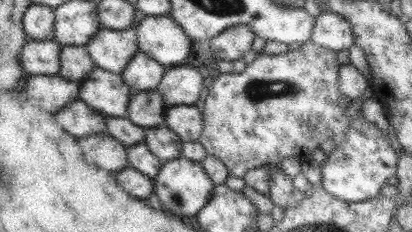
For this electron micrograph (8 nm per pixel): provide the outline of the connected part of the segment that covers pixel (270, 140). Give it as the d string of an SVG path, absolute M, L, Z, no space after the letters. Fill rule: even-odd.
M311 41L300 49L277 55L258 53L240 73L221 73L219 79L209 85L201 111L203 126L198 142L207 154L222 161L229 176L239 178L247 170L266 163L278 164L286 157L310 159L311 153L326 139L331 139L335 146L341 145L350 124L350 117L343 112L352 100L346 98L337 87L339 66L334 51Z

